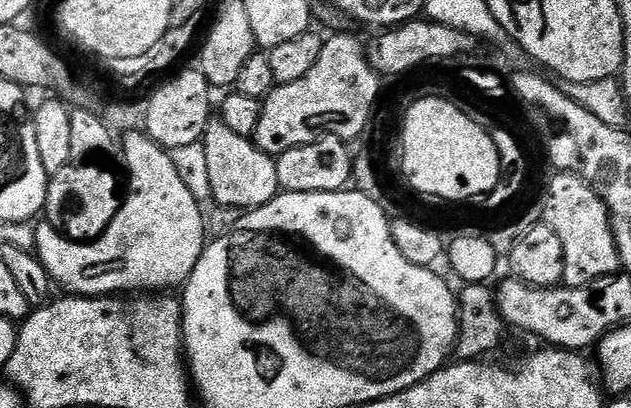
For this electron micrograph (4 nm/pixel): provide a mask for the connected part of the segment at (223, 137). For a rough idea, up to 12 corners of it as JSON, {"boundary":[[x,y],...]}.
{"boundary":[[213,120],[214,203],[248,212],[277,197],[277,159]]}

